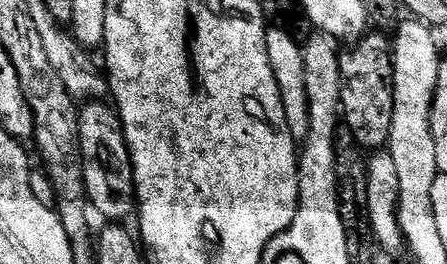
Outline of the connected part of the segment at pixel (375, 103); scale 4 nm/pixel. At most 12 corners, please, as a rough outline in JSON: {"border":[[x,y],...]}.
{"border":[[368,30],[340,52],[343,127],[361,149],[388,143],[390,40]]}

